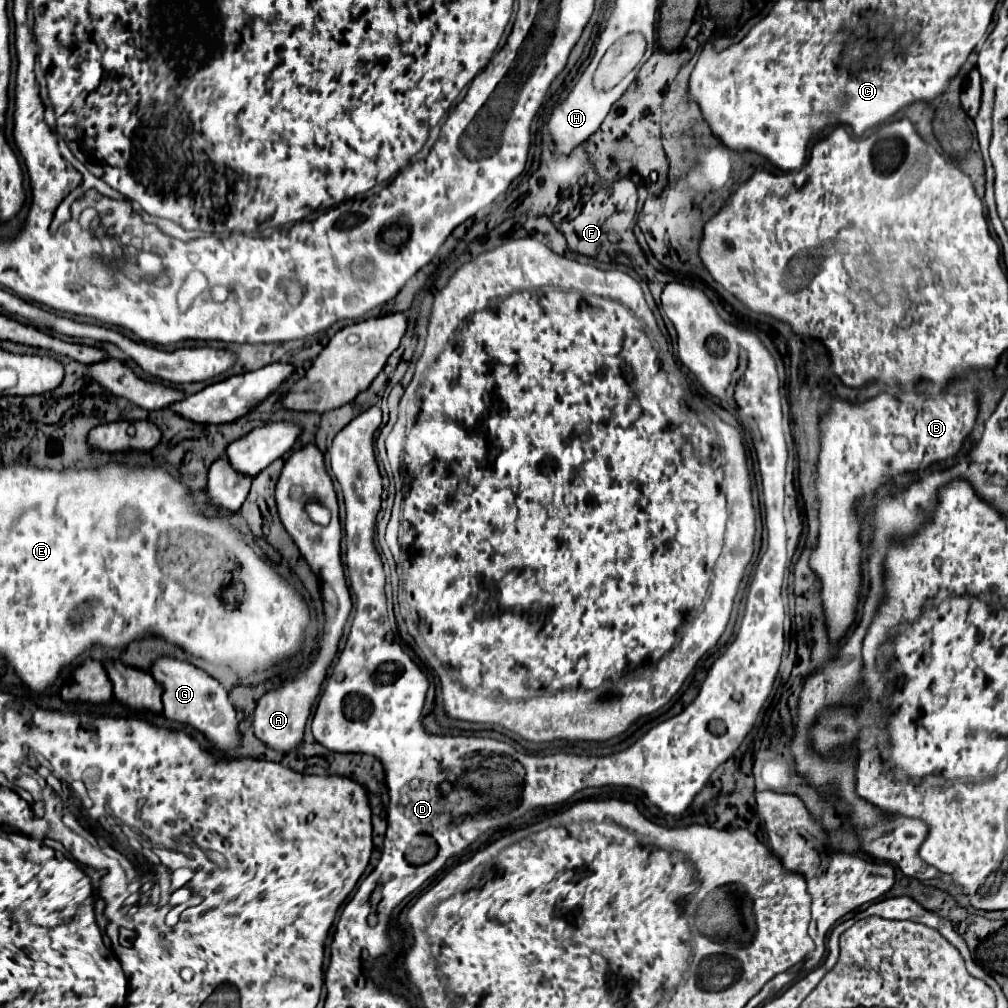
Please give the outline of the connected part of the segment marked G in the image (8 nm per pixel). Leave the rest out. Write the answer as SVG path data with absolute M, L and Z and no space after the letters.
M170 657L158 659L152 665L150 675L164 689L162 703L164 703L164 717L166 719L194 727L220 753L228 753L230 749L236 749L242 743L242 735L238 731L240 721L236 715L236 709L230 705L228 693L218 681L208 677L204 671L196 669L194 665L178 661L178 659L170 659Z

